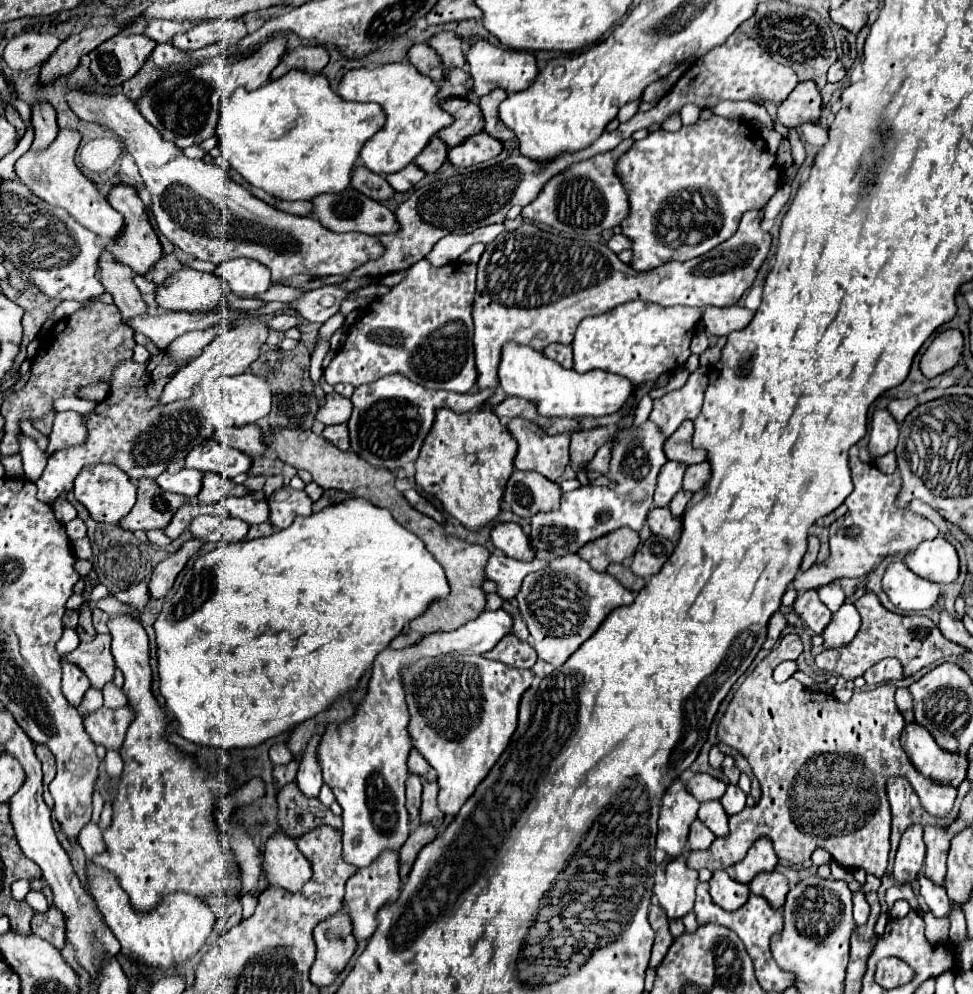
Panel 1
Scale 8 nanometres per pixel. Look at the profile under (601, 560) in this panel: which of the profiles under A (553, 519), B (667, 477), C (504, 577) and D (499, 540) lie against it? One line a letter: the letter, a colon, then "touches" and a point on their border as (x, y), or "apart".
A: touches (606, 533)
B: apart
C: apart
D: apart

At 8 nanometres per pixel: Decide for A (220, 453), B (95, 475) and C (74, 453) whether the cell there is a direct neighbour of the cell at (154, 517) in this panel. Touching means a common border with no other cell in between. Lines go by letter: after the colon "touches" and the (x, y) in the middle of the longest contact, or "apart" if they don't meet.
A: apart
B: touches (131, 508)
C: touches (147, 477)

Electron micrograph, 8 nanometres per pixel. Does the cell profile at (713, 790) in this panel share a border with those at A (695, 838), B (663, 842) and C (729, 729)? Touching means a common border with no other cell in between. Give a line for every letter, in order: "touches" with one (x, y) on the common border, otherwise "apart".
A: apart
B: touches (691, 794)
C: apart

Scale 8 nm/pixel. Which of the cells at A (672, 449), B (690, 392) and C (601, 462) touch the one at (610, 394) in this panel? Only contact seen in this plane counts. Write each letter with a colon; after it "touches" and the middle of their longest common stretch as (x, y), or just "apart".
A: apart
B: apart
C: apart

